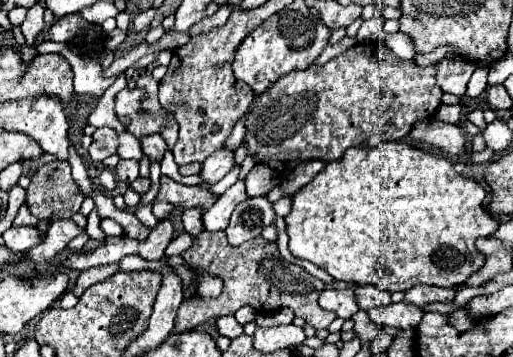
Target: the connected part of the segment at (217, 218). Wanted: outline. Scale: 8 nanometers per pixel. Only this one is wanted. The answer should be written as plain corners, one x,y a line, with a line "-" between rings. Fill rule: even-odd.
238,180
234,186
230,186
222,196
218,196
216,204
202,216
204,220
204,228
208,228
210,232
218,232
218,230
226,230
228,226
228,218
232,216
234,208
244,202
248,198
246,188
244,188
244,180

